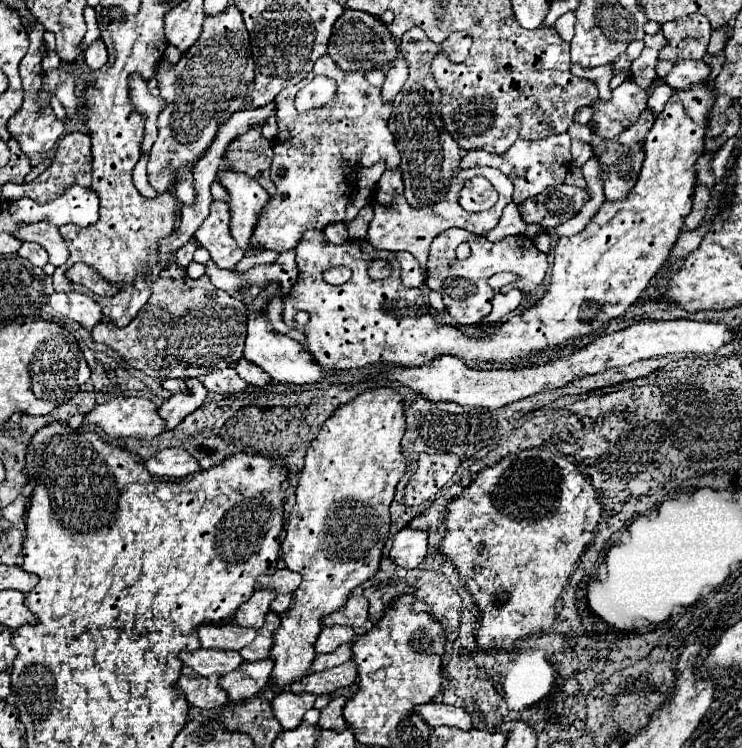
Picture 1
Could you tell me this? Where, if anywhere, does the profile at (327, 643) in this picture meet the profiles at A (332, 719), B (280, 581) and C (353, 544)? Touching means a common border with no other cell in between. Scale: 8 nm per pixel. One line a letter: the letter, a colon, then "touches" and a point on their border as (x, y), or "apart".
A: apart
B: apart
C: touches (316, 640)

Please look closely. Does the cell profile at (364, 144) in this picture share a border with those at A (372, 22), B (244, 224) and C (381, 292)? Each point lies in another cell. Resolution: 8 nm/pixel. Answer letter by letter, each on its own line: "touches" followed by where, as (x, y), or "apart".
A: touches (342, 69)
B: touches (257, 224)
C: touches (305, 232)

